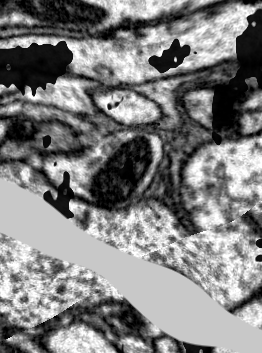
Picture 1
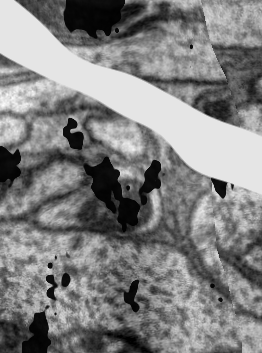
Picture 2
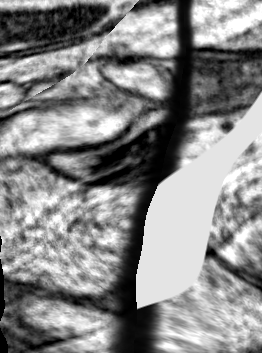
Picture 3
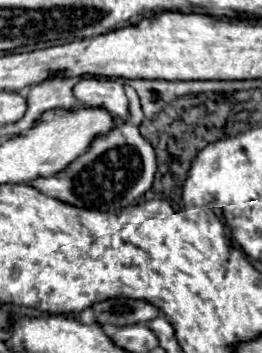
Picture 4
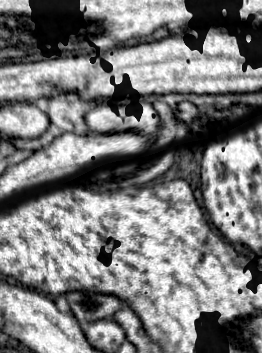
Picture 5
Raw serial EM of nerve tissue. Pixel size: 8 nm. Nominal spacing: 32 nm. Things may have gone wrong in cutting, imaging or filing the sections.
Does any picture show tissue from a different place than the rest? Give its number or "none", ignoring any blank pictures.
none

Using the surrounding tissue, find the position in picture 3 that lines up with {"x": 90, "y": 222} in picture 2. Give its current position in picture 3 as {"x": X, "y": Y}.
{"x": 106, "y": 175}

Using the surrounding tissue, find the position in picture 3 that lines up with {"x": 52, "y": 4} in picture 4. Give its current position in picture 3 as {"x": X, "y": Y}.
{"x": 59, "y": 7}

